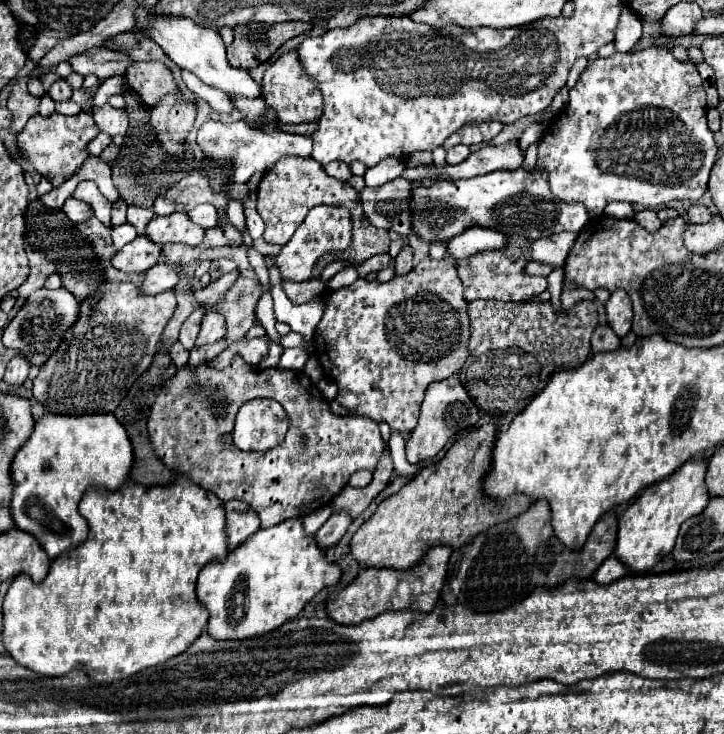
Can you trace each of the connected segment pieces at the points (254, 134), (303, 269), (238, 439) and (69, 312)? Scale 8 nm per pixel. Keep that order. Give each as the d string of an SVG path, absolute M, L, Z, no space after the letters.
M207 120L199 130L197 130L197 144L203 150L205 156L213 160L229 160L233 162L233 182L247 182L253 172L265 172L269 170L281 156L295 154L295 156L311 156L311 136L301 136L301 134L289 134L289 132L261 132L249 128L243 120L233 122L233 124L223 124L215 120Z
M315 206L307 214L305 222L297 228L293 238L283 246L281 254L275 256L277 266L281 270L281 276L285 280L293 280L293 282L311 280L315 276L313 268L321 256L337 254L337 252L343 252L351 246L351 236L353 236L351 226L353 226L353 222L351 222L349 210L345 210L341 206Z
M251 400L243 404L237 414L233 442L241 450L267 452L285 438L285 432L287 414L277 402Z
M65 288L35 290L29 296L29 300L25 302L25 306L11 320L11 324L5 328L3 344L7 348L21 352L33 366L43 366L43 362L57 350L67 328L75 324L77 312L79 312L79 300L71 292L67 292Z

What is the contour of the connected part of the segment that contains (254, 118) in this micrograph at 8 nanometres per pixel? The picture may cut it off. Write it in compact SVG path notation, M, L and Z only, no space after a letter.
M227 94L231 100L233 100L233 104L235 104L235 108L239 108L239 110L243 110L243 114L245 114L245 120L251 120L251 122L259 122L259 118L265 114L265 110L267 110L267 106L265 106L265 102L261 100L261 98L257 98L257 100L249 100L249 98L245 98L245 96L239 96L239 94Z

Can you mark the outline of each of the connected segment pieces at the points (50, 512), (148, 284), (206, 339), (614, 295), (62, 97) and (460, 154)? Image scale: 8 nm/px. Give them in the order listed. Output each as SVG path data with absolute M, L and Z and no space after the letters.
M43 414L35 420L29 440L11 462L15 484L11 514L15 524L33 534L49 558L77 548L87 538L87 520L79 514L79 500L89 486L117 490L133 466L133 448L125 428L113 414Z
M155 264L147 270L147 276L141 284L141 290L145 294L161 294L165 290L173 290L181 280L181 274L171 264Z
M207 310L201 322L201 332L199 338L195 342L195 346L203 346L203 344L211 344L217 340L225 338L225 318L223 314L219 314L217 310Z
M625 290L611 292L611 298L605 304L605 312L613 332L619 338L623 338L631 330L631 322L633 322L633 308L631 308L629 294L625 294Z
M57 80L57 82L49 88L49 96L51 96L55 102L71 100L71 86L67 84L67 80Z
M453 146L453 148L447 150L447 162L449 164L459 164L469 156L469 152L471 150L467 146Z

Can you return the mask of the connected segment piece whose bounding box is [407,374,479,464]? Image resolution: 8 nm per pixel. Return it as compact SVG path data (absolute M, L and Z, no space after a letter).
M453 374L453 376L445 378L445 380L433 382L425 392L419 422L417 422L417 426L411 432L411 438L407 442L407 458L409 458L409 462L417 464L417 462L423 462L427 458L435 458L443 450L443 446L447 444L447 440L453 434L475 426L477 420L479 420L479 410L477 410L473 400L469 398L469 394L465 392L465 388L461 386L457 374Z

